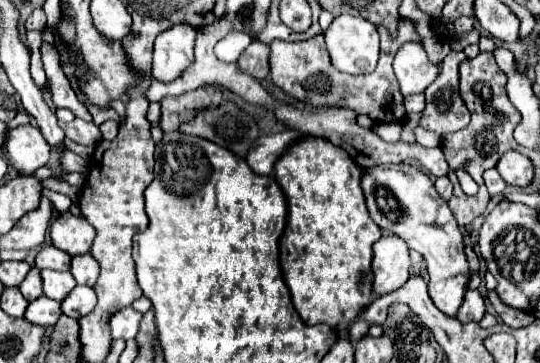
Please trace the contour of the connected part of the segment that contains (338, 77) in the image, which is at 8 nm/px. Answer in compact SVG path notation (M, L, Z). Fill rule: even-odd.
M399 20L397 36L391 36L385 28L377 28L381 36L381 56L379 64L373 74L359 74L359 76L349 76L339 70L333 72L333 66L329 62L329 54L325 50L325 40L323 34L317 34L309 40L303 42L281 42L273 40L269 44L271 56L269 56L269 70L271 70L271 80L283 88L287 94L293 98L313 104L313 106L341 106L341 108L351 108L357 114L367 114L377 122L395 122L405 118L405 106L403 106L403 94L399 92L395 74L393 74L393 56L399 50L399 46L407 40L421 40L409 20Z

